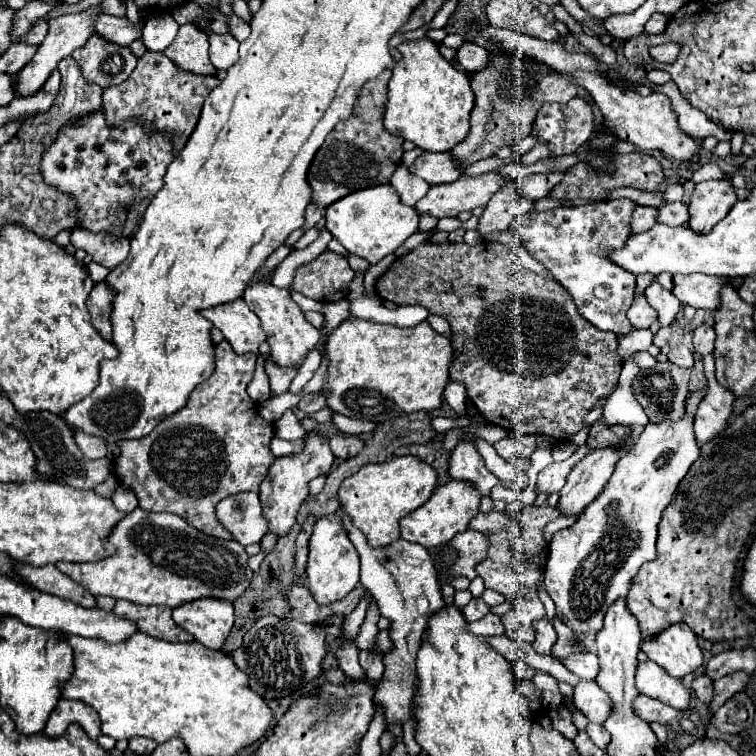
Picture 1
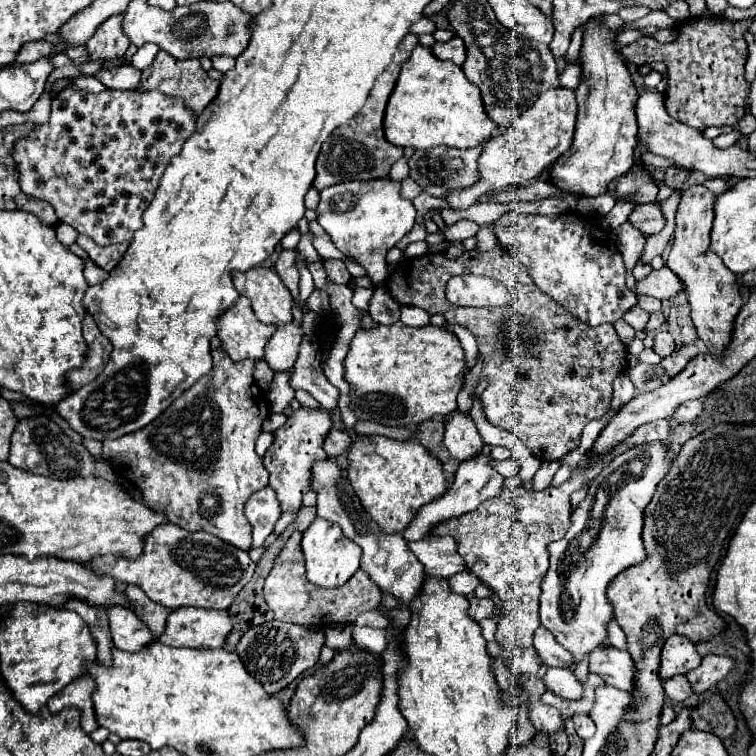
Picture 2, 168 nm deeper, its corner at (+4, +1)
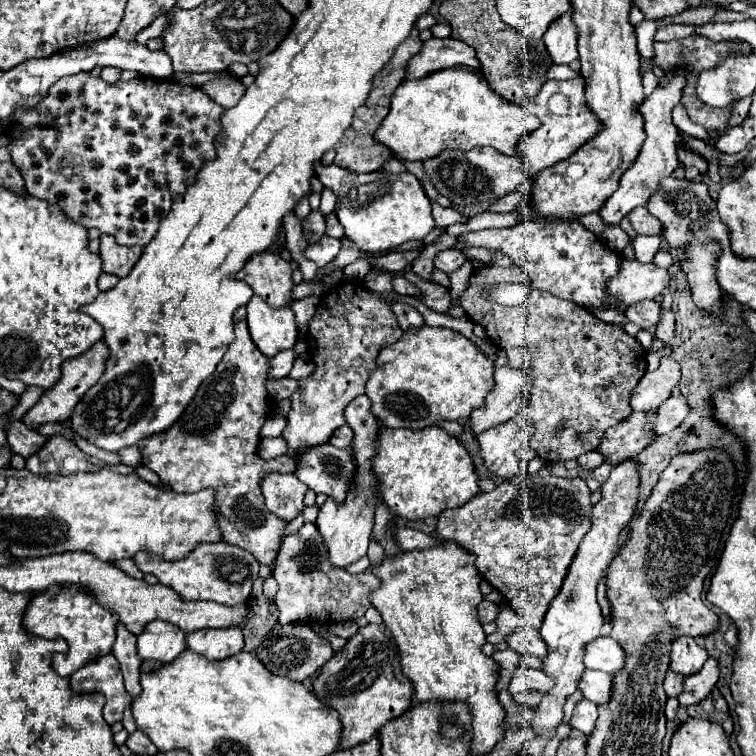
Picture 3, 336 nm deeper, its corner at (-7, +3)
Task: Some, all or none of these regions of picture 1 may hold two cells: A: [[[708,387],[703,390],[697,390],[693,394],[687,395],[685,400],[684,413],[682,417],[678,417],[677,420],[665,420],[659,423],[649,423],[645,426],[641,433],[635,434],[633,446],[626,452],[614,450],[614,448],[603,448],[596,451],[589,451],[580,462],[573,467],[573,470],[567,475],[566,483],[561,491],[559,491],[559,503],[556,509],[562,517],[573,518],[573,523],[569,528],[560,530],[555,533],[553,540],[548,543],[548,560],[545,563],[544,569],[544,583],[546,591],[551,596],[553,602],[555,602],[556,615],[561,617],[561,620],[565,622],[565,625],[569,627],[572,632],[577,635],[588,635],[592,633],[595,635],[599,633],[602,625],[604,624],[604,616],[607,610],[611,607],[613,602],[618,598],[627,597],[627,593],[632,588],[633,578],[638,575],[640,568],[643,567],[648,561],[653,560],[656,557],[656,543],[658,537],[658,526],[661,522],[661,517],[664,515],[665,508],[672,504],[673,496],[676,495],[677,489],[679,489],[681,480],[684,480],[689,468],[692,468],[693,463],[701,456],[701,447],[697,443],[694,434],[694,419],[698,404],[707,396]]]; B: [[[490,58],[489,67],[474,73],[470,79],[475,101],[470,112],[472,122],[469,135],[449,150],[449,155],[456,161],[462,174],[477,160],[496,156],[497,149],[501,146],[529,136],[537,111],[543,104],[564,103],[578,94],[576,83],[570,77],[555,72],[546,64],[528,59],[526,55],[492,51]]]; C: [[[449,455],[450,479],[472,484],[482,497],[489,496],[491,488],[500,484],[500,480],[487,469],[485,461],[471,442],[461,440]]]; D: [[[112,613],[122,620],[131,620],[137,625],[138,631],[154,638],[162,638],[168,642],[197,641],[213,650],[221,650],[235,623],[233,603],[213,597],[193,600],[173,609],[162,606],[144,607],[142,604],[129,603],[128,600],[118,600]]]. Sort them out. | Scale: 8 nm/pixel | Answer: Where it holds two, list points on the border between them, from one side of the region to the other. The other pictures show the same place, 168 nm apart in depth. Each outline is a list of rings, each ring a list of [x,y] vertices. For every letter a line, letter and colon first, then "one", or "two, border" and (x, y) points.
A: two, border (625, 452), (616, 461), (612, 474), (600, 492), (583, 512), (573, 520)
B: one
C: one
D: two, border (172, 609), (172, 619), (188, 631), (196, 640)

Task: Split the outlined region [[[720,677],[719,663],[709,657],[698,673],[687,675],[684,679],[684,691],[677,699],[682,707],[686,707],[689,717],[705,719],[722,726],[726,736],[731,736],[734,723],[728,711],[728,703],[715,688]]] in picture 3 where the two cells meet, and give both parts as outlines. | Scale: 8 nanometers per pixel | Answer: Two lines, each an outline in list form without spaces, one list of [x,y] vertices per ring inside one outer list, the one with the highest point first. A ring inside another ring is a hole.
[[[709,657],[698,673],[685,676],[684,691],[677,697],[680,706],[688,708],[704,700],[715,689],[719,677],[719,663],[714,657]]]
[[[715,688],[704,700],[688,706],[687,713],[689,717],[695,719],[705,719],[711,723],[718,723],[724,729],[726,736],[731,736],[732,731],[734,731],[734,723],[728,707],[729,705],[720,694],[720,690]]]

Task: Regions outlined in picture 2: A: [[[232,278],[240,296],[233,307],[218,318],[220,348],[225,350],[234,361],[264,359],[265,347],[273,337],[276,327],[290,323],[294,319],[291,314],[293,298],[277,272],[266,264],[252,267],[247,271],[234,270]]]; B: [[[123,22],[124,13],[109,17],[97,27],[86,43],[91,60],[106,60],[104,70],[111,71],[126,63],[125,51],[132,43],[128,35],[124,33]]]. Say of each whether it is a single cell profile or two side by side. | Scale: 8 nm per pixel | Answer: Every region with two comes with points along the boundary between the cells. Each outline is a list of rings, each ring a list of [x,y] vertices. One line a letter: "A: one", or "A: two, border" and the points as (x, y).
A: two, border (240, 296), (243, 295), (250, 301), (253, 313), (262, 322), (271, 323), (276, 326)
B: one

